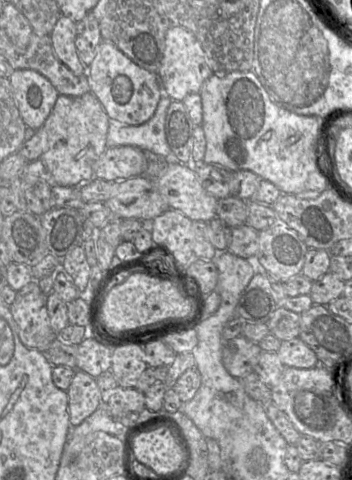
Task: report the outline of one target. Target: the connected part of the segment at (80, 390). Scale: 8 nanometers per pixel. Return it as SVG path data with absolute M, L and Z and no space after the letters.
M81 370L75 371L66 392L71 428L78 426L102 405L96 380Z

